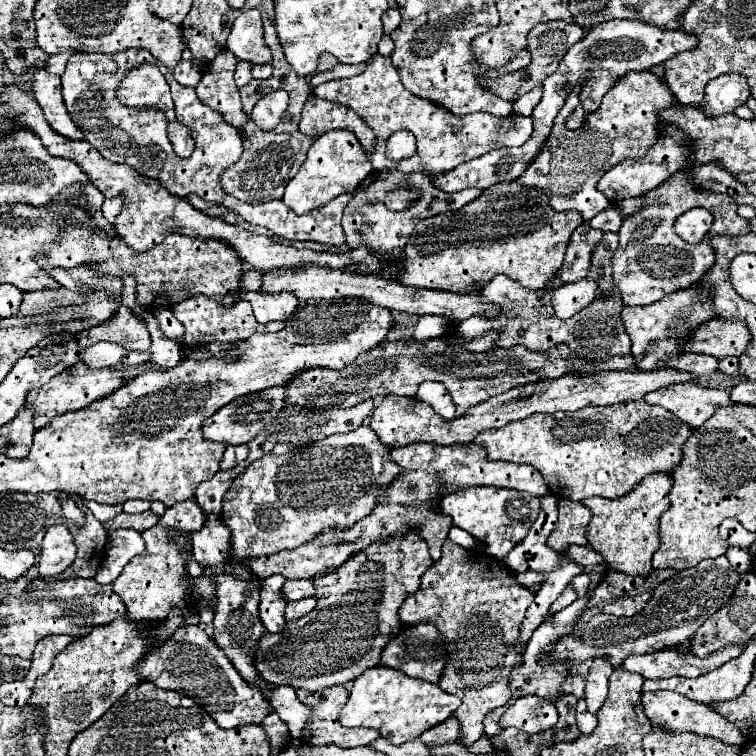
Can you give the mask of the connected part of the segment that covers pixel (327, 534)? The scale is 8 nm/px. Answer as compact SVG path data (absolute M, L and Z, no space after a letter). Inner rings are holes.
M476 443L468 445L406 445L406 447L394 447L390 449L390 459L400 467L400 473L388 487L384 487L378 493L376 507L372 513L352 527L346 529L328 529L322 531L318 537L312 541L288 549L288 551L278 551L274 555L266 557L252 557L248 559L248 565L254 575L260 579L268 579L270 575L282 575L286 579L314 579L320 575L328 575L328 571L338 569L344 565L352 555L364 551L372 543L386 543L388 537L404 537L410 531L418 531L420 537L428 543L430 555L434 561L440 559L442 545L448 539L448 531L452 527L452 519L448 519L440 511L440 503L434 503L438 497L476 487L476 485L494 485L494 487L506 487L506 489L516 489L516 491L528 491L536 497L542 497L548 493L548 487L544 479L540 479L540 473L534 467L524 467L516 463L500 463L500 461L490 461L486 455L486 449Z

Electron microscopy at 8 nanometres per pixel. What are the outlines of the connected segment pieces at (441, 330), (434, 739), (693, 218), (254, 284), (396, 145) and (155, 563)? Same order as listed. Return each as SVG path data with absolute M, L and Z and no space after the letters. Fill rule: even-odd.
M422 315L412 337L424 341L424 339L434 339L434 337L446 335L446 331L448 331L446 325L448 323L446 323L444 317L438 317L438 315Z
M448 717L444 723L432 727L428 733L424 733L420 739L432 747L432 745L446 745L446 743L454 743L458 741L462 735L460 731L460 723L454 717Z
M692 209L676 221L676 233L687 243L699 243L712 225L712 215L706 209Z
M244 271L242 273L242 289L260 291L260 273L258 271Z
M398 131L396 135L390 137L386 143L386 153L390 159L404 159L410 157L412 151L416 151L416 139L408 131Z
M194 497L186 499L184 503L176 503L176 507L170 507L164 517L160 519L160 523L156 523L152 529L146 529L142 533L144 541L146 541L146 551L142 555L138 555L136 559L132 559L124 571L120 573L120 577L114 581L114 591L120 595L120 599L126 603L128 607L128 617L136 619L138 627L142 631L148 631L150 625L162 621L170 609L174 607L184 607L186 599L188 599L188 571L186 571L186 563L190 557L192 547L180 547L170 531L178 531L182 535L192 535L196 531L200 531L204 525L204 515L200 511L200 507L196 507Z

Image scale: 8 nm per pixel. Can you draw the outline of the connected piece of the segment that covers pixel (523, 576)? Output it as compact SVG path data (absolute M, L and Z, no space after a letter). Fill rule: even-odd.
M524 571L524 573L514 573L514 581L520 583L520 587L534 589L536 593L544 583L544 575L540 575L538 571Z

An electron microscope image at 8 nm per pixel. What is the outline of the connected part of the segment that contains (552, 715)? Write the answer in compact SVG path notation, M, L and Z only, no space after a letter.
M520 697L500 717L500 729L516 727L524 733L540 733L550 729L558 719L554 701L542 697Z

